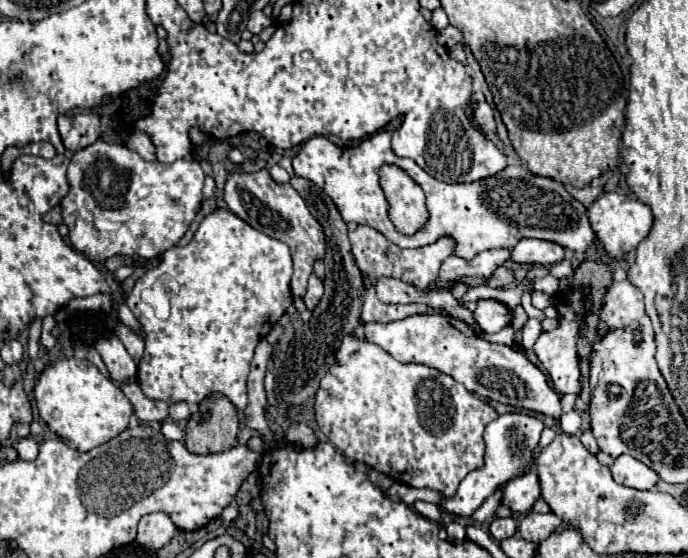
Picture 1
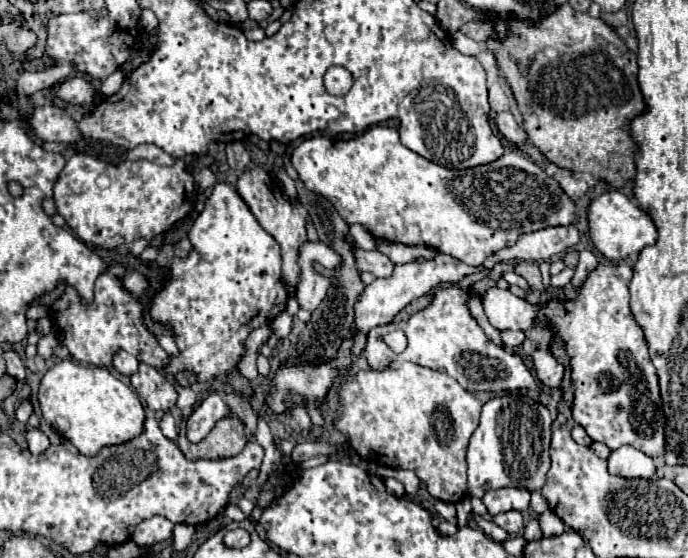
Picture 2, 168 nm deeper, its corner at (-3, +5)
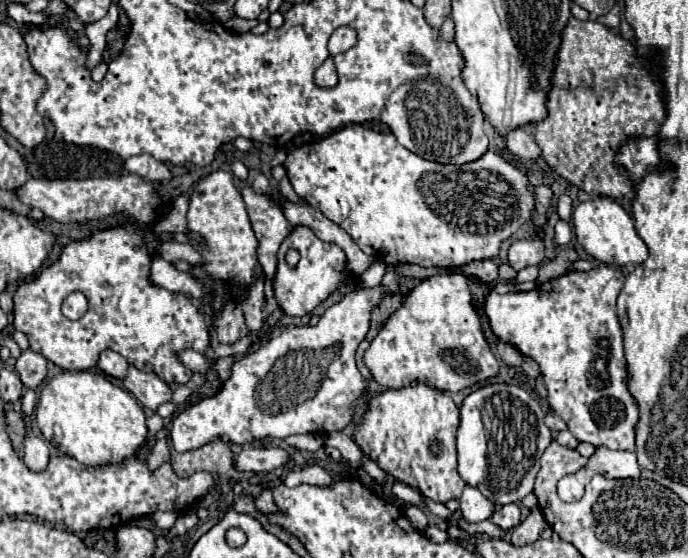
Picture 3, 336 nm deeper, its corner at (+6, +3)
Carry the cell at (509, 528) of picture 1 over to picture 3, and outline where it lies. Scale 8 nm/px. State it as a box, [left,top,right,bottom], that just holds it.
[491,504,521,530]

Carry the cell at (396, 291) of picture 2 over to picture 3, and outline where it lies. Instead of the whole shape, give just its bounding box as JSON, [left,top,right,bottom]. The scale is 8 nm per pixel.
[171,266,403,452]

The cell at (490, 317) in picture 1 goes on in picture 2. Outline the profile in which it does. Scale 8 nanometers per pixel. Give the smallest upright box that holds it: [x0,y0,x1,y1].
[482,264,664,458]

